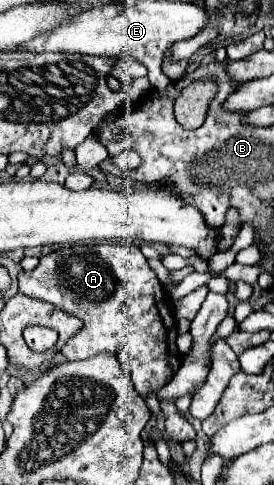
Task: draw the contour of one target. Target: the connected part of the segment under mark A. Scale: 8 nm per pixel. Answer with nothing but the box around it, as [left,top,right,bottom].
[19,245,181,397]

